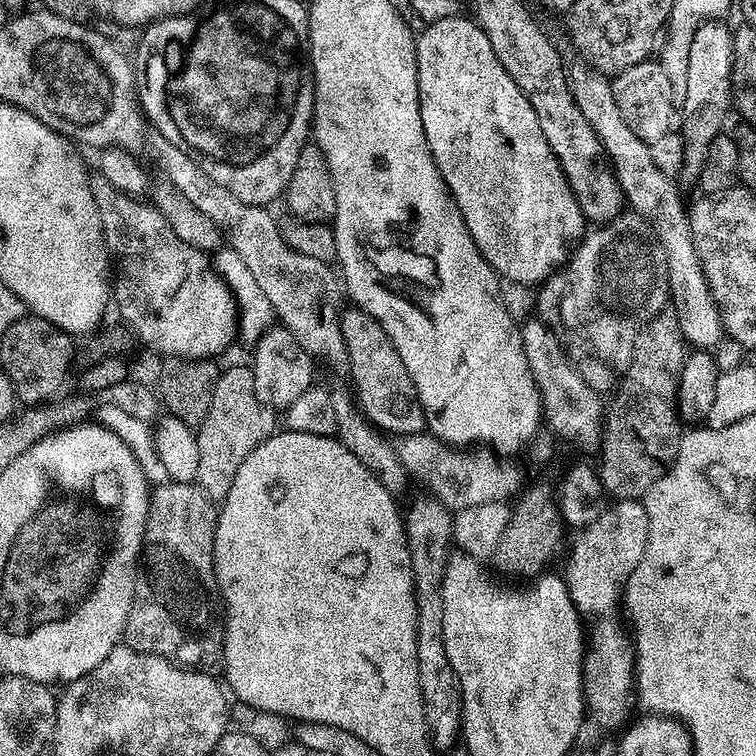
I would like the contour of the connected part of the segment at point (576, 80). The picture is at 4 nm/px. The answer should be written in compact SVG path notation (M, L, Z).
M579 63L573 68L571 65L566 72L570 81L572 97L582 118L586 118L586 122L590 122L594 134L600 140L600 148L616 177L616 181L620 184L620 191L624 193L627 207L631 211L639 212L642 219L652 225L656 238L660 241L662 264L666 269L666 276L668 272L668 288L672 291L671 311L678 318L684 339L696 350L715 349L725 339L724 324L720 321L720 312L716 309L716 303L710 294L710 286L706 282L706 274L702 270L700 259L694 250L694 238L690 234L690 222L688 221L688 208L680 201L680 192L676 189L677 181L666 178L666 174L662 174L662 170L658 170L658 166L654 166L654 158L650 158L648 144L642 138L638 138L638 134L634 134L634 130L624 121L624 116L614 100L609 77L603 72L596 71L587 63Z

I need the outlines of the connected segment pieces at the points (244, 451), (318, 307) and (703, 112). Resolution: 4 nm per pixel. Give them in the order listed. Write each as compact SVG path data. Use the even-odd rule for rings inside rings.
M247 363L232 364L221 371L210 398L210 410L195 429L198 442L198 474L195 483L213 502L222 502L230 494L238 466L250 458L255 448L277 431L277 413L263 404L254 390L254 374Z
M240 200L238 206L230 206L226 210L230 214L224 212L216 224L227 247L235 250L238 258L246 262L250 274L254 274L254 282L262 286L262 294L266 294L275 319L298 338L313 358L322 356L326 360L343 361L346 346L340 329L341 281L329 265L317 262L315 258L306 258L306 254L298 254L298 250L290 250L280 233L277 217L272 217L268 211L267 207Z
M719 19L705 20L690 42L690 66L686 66L686 98L684 113L678 116L678 131L684 138L684 167L698 170L710 150L710 142L725 131L724 119L733 107L734 36Z

